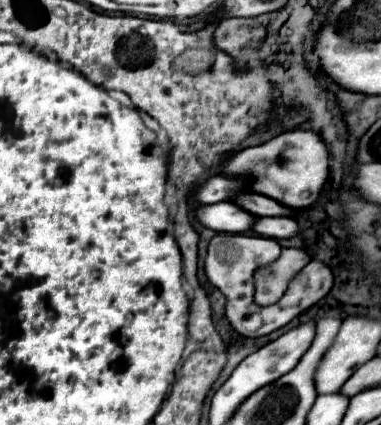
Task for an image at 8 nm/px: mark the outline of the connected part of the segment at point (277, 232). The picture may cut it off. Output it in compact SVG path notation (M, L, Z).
M257 218L253 232L267 238L293 238L299 234L299 224L293 218Z

